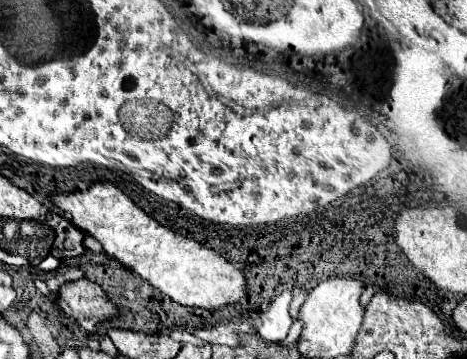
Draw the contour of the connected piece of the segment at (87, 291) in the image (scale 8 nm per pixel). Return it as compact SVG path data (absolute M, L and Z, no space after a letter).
M79 279L61 287L57 297L59 309L73 317L83 329L95 333L97 325L119 317L119 309L109 299L105 289L89 279Z

